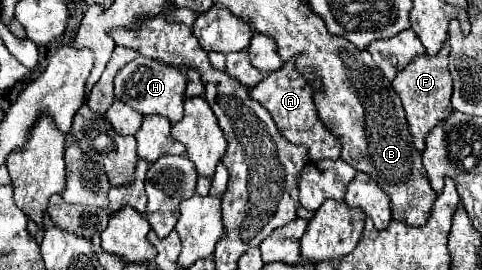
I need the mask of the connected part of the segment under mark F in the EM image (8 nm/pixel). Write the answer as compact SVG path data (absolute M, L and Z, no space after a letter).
M446 43L446 47L442 47L442 51L436 57L430 55L422 55L418 59L414 59L414 63L410 63L404 71L400 71L392 83L394 91L400 95L404 111L406 111L406 121L408 121L408 129L414 141L414 147L422 153L424 151L424 139L426 135L446 117L452 115L454 107L450 103L450 95L452 95L452 77L448 73L448 51L450 45Z

